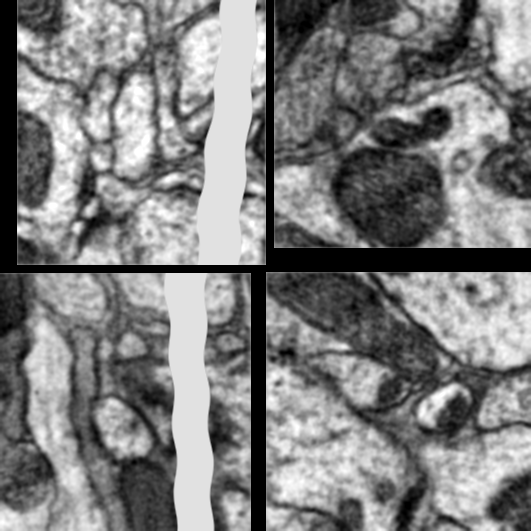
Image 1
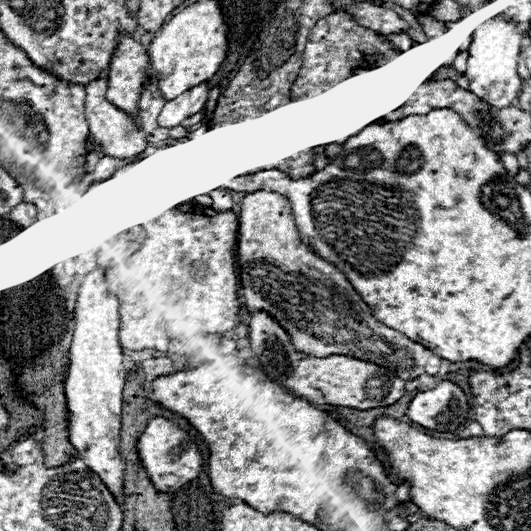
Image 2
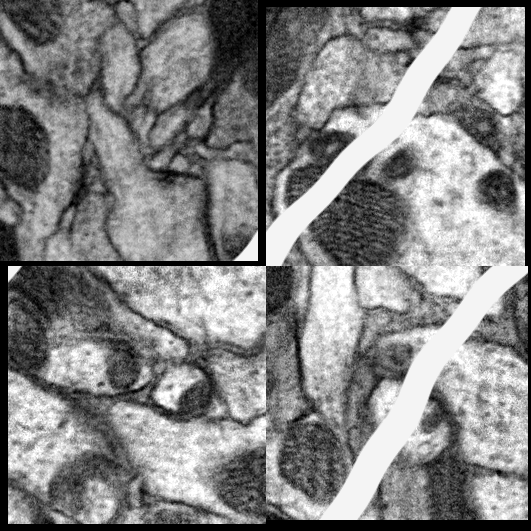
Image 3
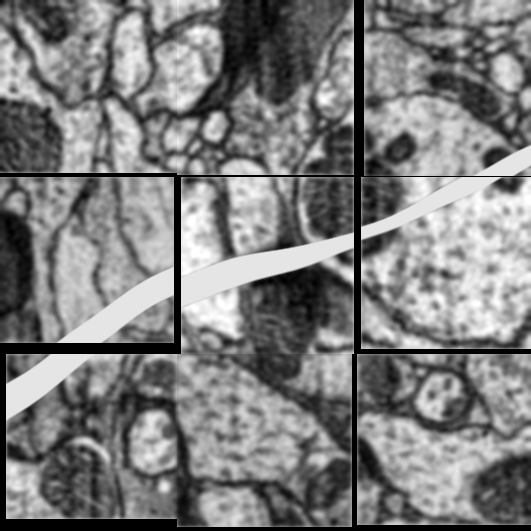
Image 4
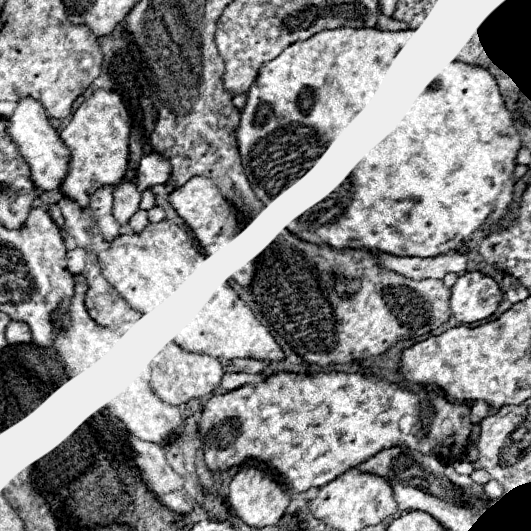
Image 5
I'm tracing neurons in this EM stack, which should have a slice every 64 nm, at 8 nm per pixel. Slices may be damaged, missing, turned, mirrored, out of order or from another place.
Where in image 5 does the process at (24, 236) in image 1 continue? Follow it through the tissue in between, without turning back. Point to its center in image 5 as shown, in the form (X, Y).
(18, 332)

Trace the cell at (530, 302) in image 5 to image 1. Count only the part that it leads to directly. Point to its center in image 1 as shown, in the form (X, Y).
(519, 485)

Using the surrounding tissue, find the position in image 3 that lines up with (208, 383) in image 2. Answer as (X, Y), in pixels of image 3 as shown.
(463, 357)

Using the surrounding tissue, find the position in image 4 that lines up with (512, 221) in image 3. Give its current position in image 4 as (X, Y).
(517, 209)

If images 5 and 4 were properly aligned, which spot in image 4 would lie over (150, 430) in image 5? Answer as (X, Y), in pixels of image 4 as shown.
(70, 309)

